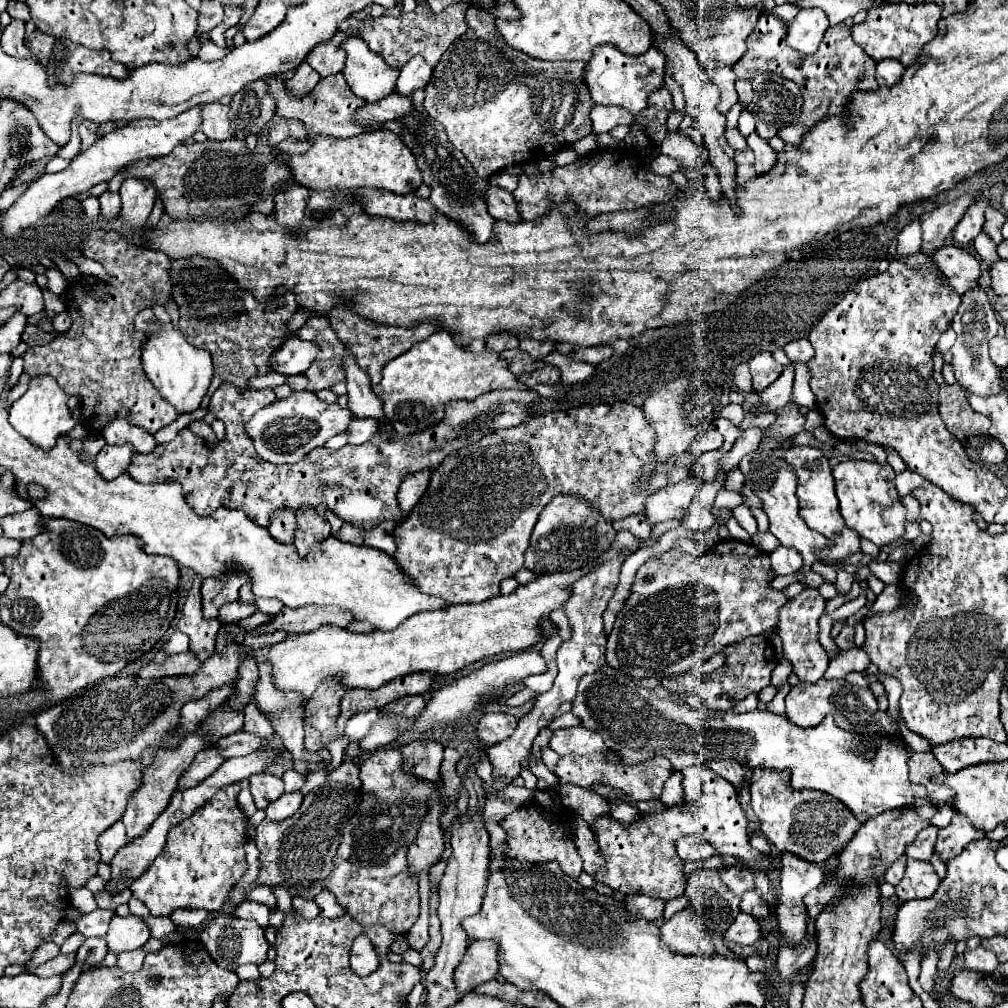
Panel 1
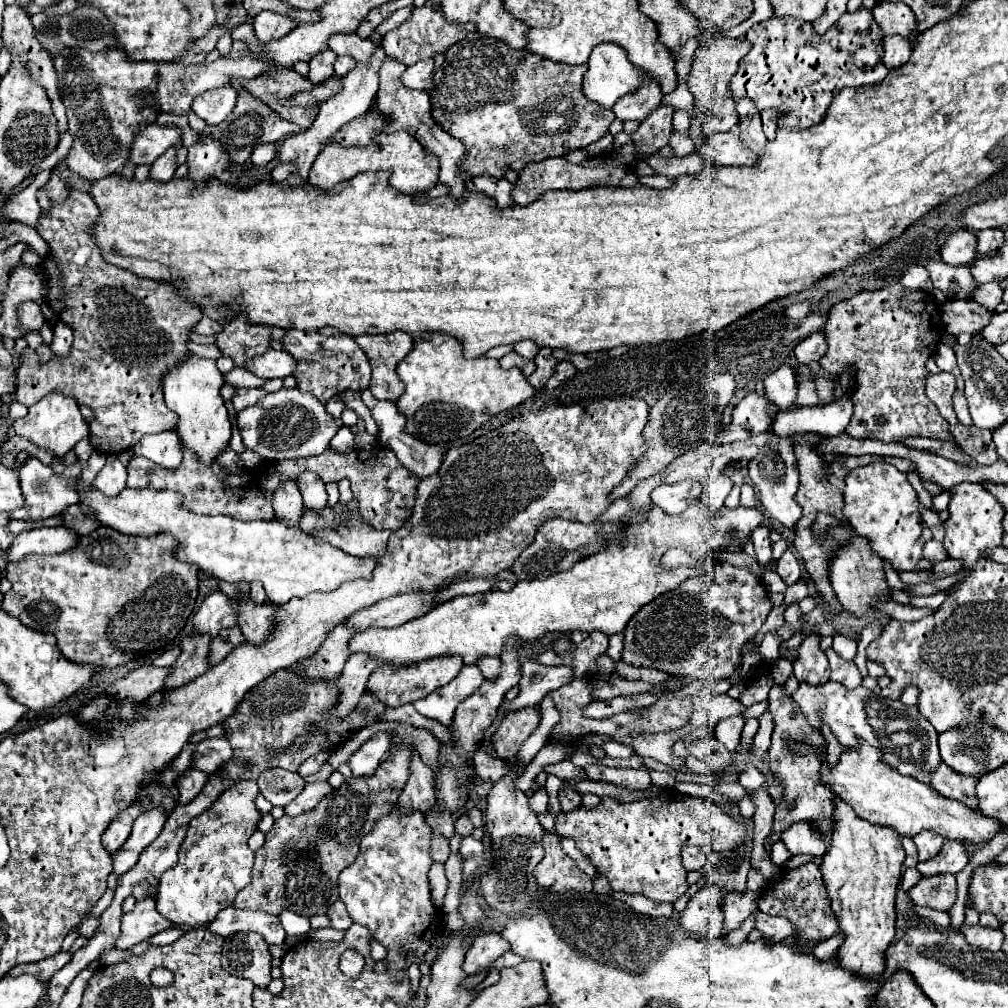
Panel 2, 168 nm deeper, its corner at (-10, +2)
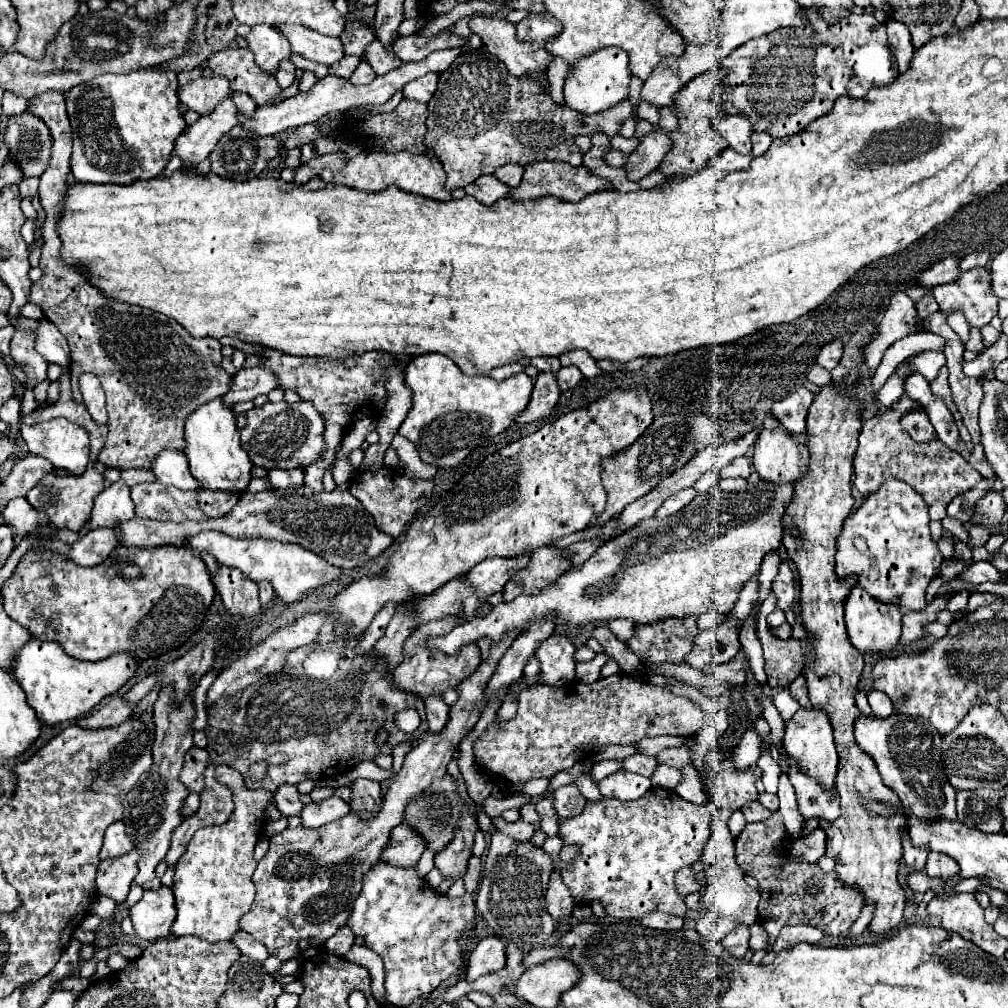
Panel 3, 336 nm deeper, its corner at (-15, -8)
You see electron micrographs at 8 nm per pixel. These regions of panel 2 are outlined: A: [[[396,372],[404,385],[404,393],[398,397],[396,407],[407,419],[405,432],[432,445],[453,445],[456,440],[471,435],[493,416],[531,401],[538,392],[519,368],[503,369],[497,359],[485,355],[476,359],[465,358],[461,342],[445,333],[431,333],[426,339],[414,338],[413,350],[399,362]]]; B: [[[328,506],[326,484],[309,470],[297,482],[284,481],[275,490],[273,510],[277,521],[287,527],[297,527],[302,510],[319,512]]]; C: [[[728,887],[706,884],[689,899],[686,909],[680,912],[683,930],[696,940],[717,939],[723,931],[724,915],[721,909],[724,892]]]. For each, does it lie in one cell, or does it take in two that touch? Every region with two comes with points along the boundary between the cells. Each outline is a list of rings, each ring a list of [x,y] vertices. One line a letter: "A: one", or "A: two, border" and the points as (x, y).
A: one
B: two, border (296, 482), (301, 496), (304, 509)
C: one

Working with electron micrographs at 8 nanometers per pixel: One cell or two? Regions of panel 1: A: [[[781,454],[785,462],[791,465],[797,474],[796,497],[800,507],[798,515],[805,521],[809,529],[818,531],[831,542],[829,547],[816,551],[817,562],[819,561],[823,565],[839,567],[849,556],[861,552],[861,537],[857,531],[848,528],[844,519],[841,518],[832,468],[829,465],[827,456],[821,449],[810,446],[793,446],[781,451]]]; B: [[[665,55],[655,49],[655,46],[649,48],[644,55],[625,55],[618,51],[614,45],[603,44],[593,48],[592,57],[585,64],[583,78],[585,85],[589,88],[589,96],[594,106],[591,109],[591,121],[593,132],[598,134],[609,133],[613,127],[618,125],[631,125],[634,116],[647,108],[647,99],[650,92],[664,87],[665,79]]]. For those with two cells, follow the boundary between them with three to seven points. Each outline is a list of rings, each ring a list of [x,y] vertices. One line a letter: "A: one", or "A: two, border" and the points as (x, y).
A: one
B: two, border (594, 105), (616, 104), (623, 106), (633, 116)

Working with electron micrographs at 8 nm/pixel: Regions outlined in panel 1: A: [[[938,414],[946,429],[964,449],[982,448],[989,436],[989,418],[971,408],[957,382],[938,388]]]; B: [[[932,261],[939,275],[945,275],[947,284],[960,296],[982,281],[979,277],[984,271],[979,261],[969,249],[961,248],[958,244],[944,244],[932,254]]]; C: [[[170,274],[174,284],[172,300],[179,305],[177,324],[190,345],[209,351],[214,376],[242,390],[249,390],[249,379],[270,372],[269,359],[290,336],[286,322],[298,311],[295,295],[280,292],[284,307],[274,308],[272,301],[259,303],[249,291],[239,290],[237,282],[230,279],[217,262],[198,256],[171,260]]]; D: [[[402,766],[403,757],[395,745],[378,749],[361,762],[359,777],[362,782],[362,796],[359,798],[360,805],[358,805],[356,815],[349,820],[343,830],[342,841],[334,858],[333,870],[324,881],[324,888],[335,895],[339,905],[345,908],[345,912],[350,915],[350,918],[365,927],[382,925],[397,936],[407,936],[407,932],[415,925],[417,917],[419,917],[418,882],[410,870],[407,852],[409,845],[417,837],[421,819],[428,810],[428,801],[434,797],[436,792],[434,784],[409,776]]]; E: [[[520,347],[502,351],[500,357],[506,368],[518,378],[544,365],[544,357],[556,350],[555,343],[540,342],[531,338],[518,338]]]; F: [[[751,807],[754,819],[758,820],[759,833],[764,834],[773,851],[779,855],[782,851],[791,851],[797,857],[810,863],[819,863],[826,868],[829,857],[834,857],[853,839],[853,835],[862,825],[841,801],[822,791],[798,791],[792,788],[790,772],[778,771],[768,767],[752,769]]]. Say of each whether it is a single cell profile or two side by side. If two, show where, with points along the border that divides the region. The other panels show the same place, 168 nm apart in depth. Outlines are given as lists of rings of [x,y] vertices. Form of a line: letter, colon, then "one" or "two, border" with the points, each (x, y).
A: one
B: one
C: one
D: one
E: two, border (518, 348), (534, 361), (543, 359)
F: one

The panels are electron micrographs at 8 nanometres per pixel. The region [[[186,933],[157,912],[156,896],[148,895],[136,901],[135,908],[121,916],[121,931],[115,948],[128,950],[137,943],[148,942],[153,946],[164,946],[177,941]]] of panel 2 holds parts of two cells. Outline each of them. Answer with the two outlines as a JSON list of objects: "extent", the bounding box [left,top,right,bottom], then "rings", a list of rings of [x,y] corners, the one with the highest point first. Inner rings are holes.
[{"extent":[115,895,176,950],"rings":[[[148,895],[136,901],[135,908],[121,916],[121,931],[115,942],[115,948],[128,950],[137,943],[146,942],[166,929],[176,927],[157,912],[156,896]]]},{"extent":[146,926,186,946],"rings":[[[176,926],[172,929],[166,929],[166,931],[158,933],[158,935],[154,935],[153,938],[146,939],[146,942],[151,943],[153,946],[164,946],[174,943],[185,933],[186,929]]]}]

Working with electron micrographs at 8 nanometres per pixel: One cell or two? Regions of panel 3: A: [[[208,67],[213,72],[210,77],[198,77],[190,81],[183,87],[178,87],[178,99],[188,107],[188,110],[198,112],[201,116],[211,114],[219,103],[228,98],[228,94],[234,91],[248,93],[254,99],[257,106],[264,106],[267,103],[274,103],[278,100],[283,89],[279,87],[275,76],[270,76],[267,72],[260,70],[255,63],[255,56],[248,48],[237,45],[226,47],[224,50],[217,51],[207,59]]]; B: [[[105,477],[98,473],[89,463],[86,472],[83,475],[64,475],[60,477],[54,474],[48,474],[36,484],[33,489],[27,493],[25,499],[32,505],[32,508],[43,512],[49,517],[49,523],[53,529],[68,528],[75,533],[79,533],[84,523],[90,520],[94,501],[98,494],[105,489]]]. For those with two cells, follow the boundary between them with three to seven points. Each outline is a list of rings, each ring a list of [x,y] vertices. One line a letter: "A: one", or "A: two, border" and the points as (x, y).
A: two, border (213, 74), (221, 74), (228, 81), (231, 92)
B: one

